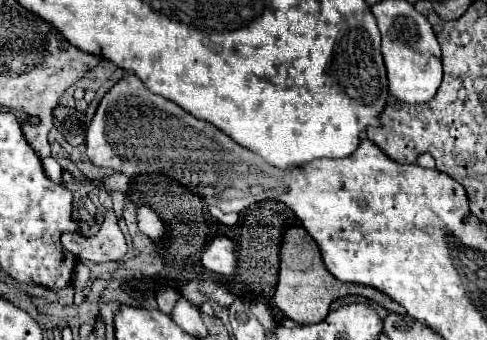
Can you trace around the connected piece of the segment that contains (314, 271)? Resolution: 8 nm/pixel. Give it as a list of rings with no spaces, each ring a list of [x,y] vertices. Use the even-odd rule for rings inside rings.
[[[290,226],[284,230],[282,236],[282,246],[280,246],[280,280],[276,286],[276,294],[274,294],[274,304],[284,312],[284,316],[288,316],[290,320],[298,322],[298,324],[314,324],[320,322],[328,316],[330,304],[342,296],[348,294],[356,294],[362,298],[368,298],[372,302],[382,304],[388,312],[396,312],[396,314],[404,314],[406,310],[390,300],[386,294],[370,288],[370,286],[358,286],[358,284],[344,284],[340,280],[336,280],[324,266],[318,244],[312,240],[312,236],[302,228],[302,226]]]

